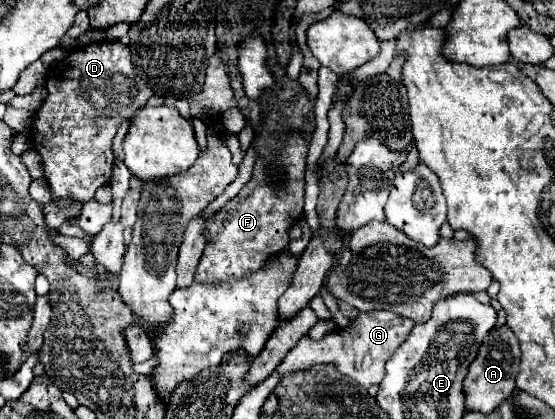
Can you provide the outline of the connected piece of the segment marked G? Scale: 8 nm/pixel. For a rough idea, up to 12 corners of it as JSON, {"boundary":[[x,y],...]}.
{"boundary":[[390,310],[358,314],[322,340],[304,336],[276,371],[334,364],[364,388],[412,330]]}

